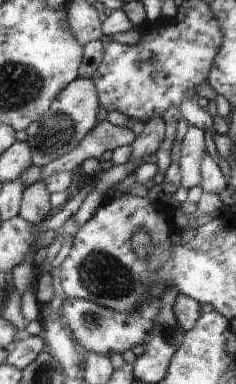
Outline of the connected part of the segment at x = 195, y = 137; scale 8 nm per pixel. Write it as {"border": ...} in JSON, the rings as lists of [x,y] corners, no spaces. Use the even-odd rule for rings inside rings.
{"border":[[[190,124],[182,140],[180,172],[182,174],[182,186],[188,189],[201,183],[199,168],[201,160],[207,155],[206,149],[204,149],[204,145],[206,145],[204,132]]]}

